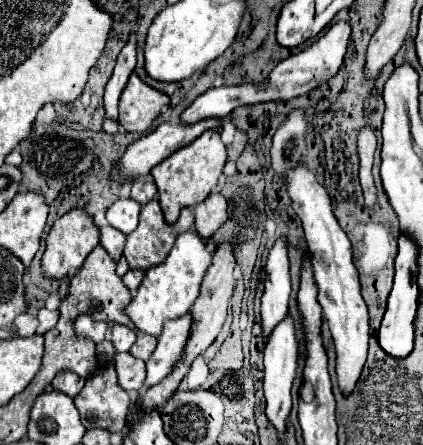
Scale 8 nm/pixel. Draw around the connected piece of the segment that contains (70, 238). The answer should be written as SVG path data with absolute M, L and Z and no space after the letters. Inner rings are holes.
M73 208L71 212L67 212L67 216L61 216L59 220L55 220L55 224L51 226L51 230L47 234L47 250L41 260L43 274L47 278L55 278L55 280L61 280L67 274L73 274L75 270L79 270L83 266L85 258L97 244L99 244L99 228L95 226L93 216L83 212L83 208L79 208L79 210Z

